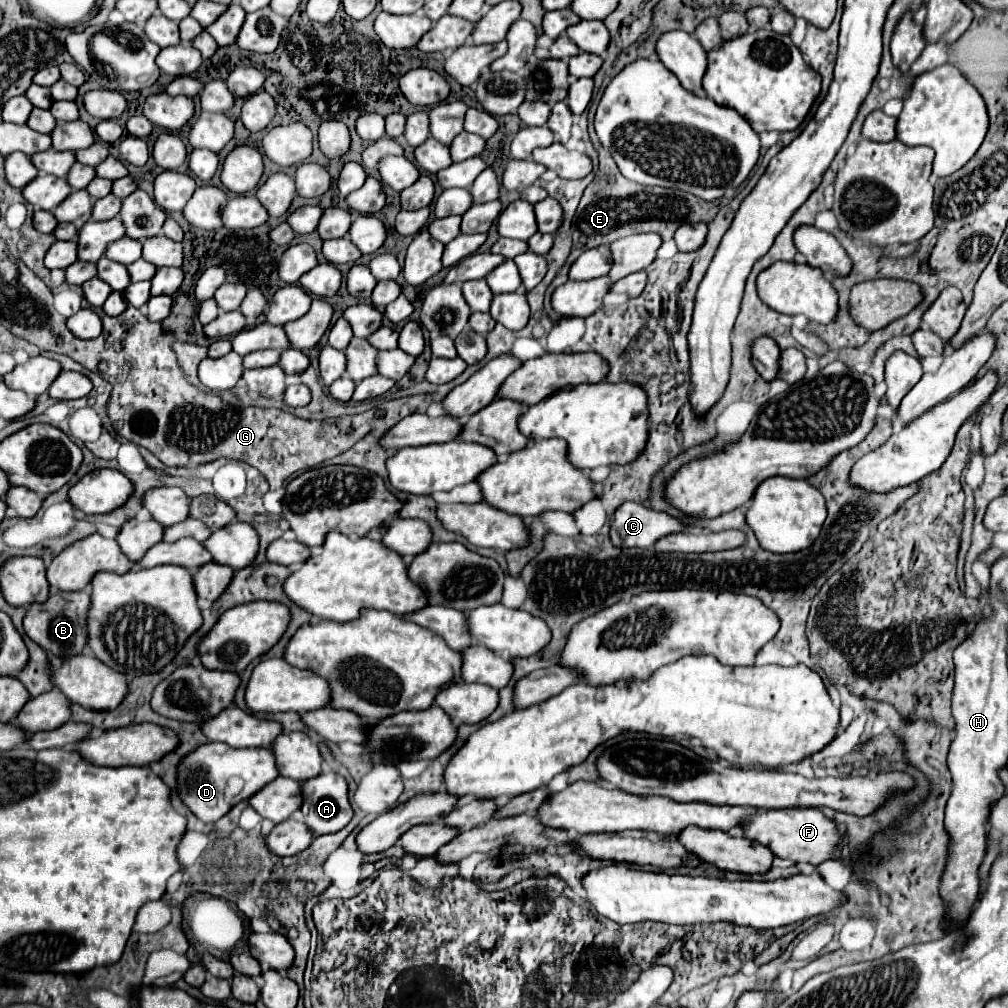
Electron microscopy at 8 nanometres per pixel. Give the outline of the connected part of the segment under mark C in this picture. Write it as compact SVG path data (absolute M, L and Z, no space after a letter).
M623 503L611 523L611 541L619 547L653 547L661 537L689 531L677 517L641 503Z

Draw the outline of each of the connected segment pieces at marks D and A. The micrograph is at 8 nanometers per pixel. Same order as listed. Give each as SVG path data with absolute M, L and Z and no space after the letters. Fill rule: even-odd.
M207 743L189 753L179 765L179 797L183 803L205 823L219 821L233 805L247 801L263 785L271 783L279 775L275 765L275 755L271 749L233 749L225 743ZM231 779L241 779L241 787L231 793L227 803L227 783Z
M321 773L319 777L305 781L301 813L315 835L337 833L343 829L353 817L345 777L337 773Z

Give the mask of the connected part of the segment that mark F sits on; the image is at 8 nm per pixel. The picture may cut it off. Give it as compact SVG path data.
M773 809L773 811L765 811L759 817L755 817L755 821L751 821L751 825L747 825L745 837L763 843L765 847L769 847L779 859L791 859L793 863L811 863L813 867L821 865L823 861L831 861L831 859L839 859L837 855L837 847L843 841L843 837L847 835L845 831L841 831L833 817L825 815L819 809Z

